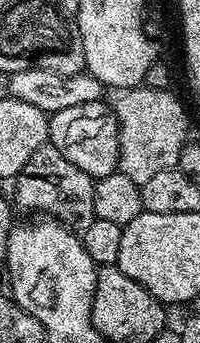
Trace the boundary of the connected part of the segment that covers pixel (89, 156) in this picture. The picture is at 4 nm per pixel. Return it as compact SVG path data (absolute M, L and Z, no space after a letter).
M91 101L87 105L74 105L72 109L59 109L49 115L49 142L71 165L83 169L94 181L118 170L119 129L117 116L108 102Z

